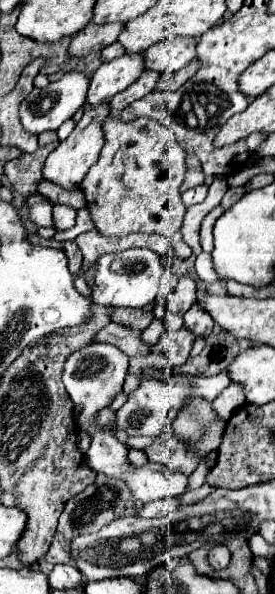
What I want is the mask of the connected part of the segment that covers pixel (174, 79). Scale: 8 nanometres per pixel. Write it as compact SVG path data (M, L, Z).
M193 59L187 67L183 67L181 71L175 73L163 73L161 81L157 83L159 91L177 91L187 79L191 79L191 75L195 75L195 71L199 69L199 59Z

